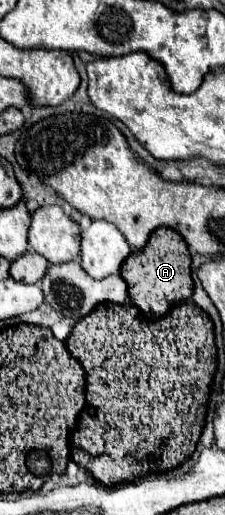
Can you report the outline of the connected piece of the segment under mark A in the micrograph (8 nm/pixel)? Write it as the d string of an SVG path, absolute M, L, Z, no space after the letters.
M158 228L150 234L144 250L134 250L120 266L120 276L128 284L128 296L134 306L138 306L146 318L162 318L176 302L190 298L192 276L190 276L190 254L184 238L172 228Z

